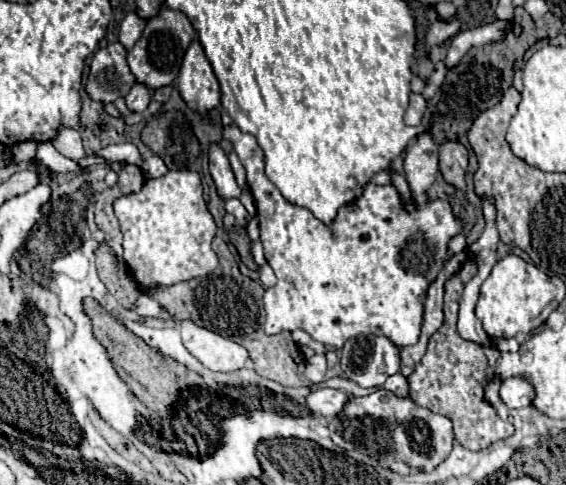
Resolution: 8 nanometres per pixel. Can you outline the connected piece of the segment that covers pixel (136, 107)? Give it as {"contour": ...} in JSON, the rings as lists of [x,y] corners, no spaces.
{"contour":[[[135,83],[133,89],[127,93],[125,101],[127,101],[127,109],[129,109],[129,111],[141,113],[141,111],[147,109],[147,105],[149,105],[149,101],[151,101],[151,91],[149,91],[145,85]]]}

